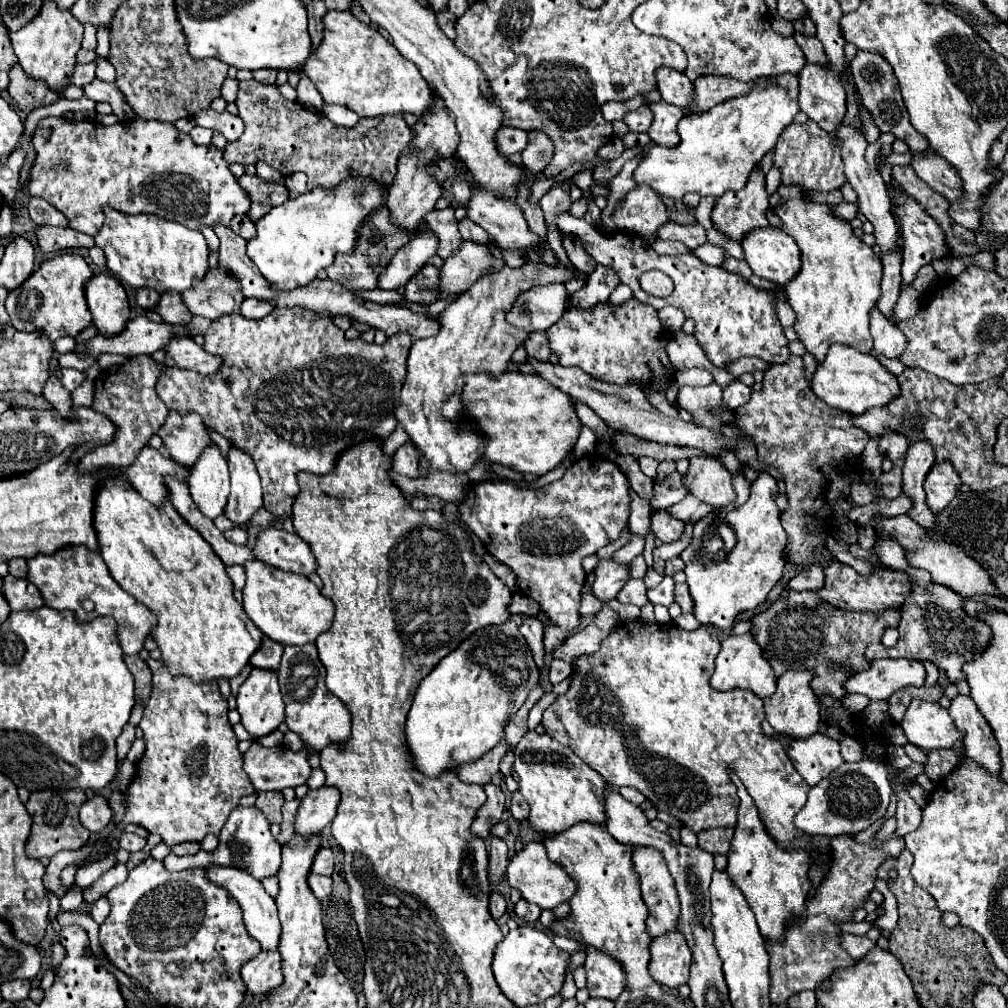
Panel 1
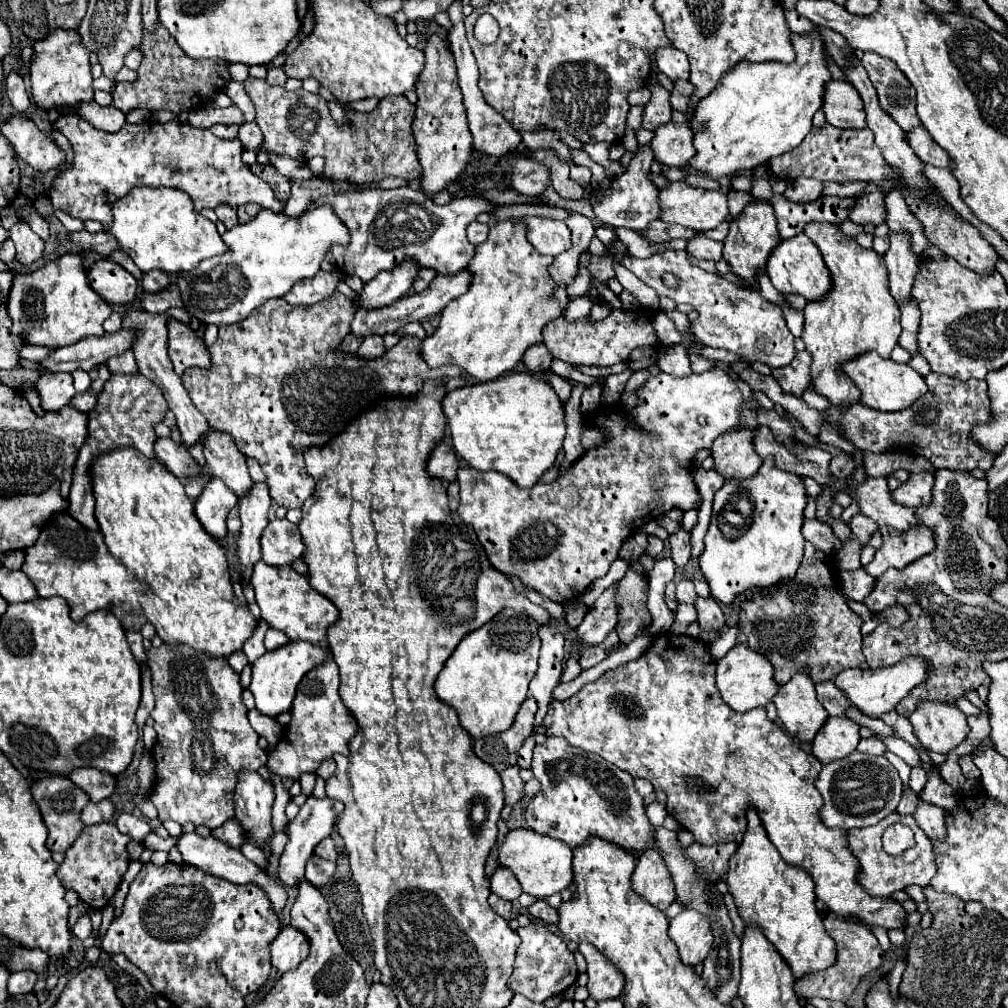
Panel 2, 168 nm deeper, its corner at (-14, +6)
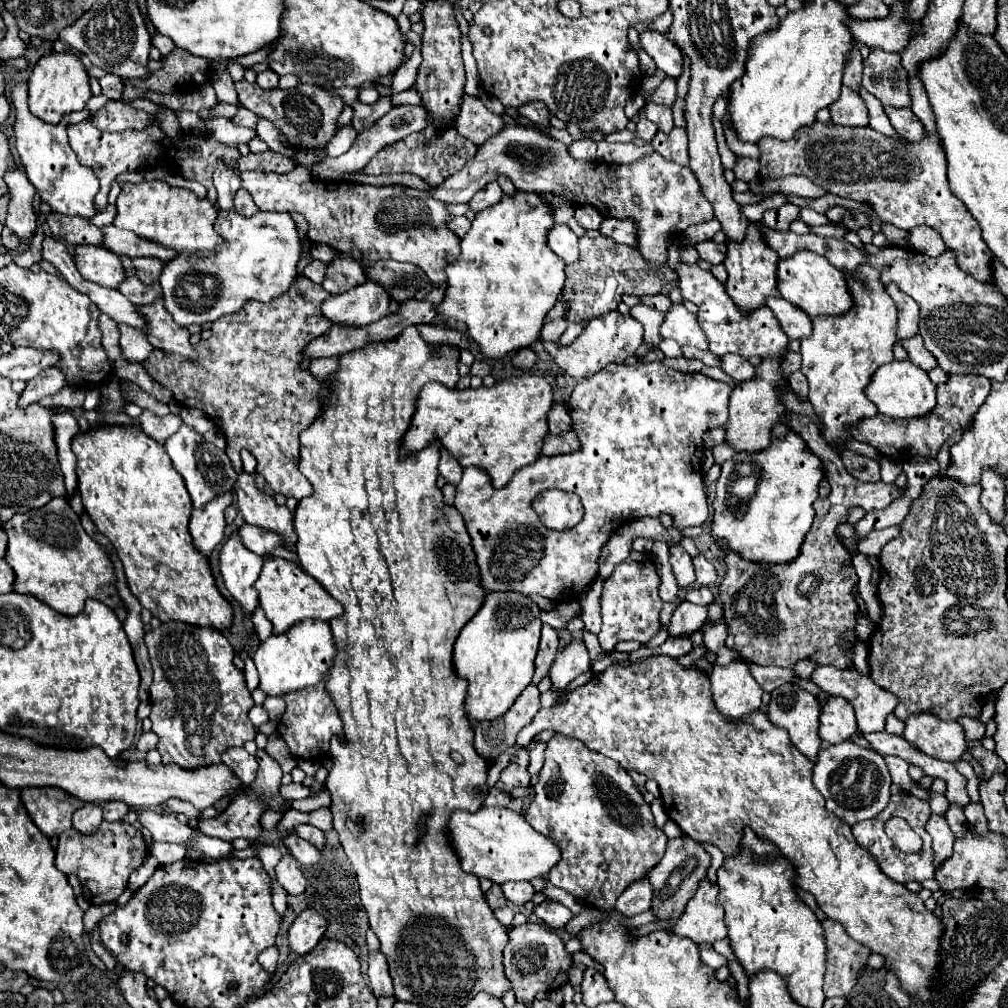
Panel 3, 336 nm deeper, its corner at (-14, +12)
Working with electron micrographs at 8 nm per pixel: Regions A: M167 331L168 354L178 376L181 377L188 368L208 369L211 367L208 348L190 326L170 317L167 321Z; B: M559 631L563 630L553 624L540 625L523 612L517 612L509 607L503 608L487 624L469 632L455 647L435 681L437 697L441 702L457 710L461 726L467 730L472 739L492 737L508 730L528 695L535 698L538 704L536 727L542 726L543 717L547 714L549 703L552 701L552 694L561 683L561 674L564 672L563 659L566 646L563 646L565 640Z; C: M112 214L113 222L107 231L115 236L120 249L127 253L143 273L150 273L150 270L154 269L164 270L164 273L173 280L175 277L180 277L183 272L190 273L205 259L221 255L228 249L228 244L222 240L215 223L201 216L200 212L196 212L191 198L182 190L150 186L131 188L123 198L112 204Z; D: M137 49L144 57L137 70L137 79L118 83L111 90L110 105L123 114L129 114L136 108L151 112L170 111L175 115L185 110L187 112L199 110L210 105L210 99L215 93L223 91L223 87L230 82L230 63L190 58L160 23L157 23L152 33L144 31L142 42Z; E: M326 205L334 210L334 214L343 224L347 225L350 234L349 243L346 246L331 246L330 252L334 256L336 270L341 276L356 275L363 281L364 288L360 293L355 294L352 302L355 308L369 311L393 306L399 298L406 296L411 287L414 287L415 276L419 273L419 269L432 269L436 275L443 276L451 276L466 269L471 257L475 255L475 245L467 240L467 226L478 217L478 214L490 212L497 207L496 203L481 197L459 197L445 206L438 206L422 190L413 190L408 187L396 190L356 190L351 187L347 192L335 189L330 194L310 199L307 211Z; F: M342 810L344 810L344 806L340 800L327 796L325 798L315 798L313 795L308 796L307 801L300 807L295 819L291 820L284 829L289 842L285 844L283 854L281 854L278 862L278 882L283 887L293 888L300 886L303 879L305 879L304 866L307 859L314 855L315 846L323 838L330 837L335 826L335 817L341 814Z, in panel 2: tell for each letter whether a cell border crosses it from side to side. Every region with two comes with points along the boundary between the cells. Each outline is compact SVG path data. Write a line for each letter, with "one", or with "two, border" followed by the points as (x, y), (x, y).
A: one
B: two, border (540, 625), (537, 631), (539, 639), (537, 669), (527, 686), (528, 694)
C: one
D: one
E: two, border (419, 268), (408, 258), (391, 269), (378, 273), (364, 283)
F: one

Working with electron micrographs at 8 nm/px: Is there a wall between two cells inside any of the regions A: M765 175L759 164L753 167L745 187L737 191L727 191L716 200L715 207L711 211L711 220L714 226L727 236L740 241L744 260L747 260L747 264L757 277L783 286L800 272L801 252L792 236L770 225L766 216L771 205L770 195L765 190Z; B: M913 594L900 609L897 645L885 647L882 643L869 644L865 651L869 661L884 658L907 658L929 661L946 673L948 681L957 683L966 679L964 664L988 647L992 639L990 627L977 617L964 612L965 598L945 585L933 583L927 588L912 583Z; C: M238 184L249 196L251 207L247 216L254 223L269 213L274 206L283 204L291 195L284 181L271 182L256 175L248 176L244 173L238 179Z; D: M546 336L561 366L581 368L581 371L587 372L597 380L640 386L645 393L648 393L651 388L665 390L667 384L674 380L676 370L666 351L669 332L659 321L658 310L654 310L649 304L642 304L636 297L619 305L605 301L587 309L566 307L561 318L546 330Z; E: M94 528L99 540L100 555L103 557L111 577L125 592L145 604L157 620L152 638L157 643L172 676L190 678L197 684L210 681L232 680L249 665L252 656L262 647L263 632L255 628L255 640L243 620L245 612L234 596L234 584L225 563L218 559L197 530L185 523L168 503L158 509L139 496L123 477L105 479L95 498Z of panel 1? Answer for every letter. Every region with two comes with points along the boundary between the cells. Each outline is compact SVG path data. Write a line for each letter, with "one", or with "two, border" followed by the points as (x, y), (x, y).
A: two, border (769, 225), (755, 227), (740, 241)
B: one
C: one
D: one
E: one

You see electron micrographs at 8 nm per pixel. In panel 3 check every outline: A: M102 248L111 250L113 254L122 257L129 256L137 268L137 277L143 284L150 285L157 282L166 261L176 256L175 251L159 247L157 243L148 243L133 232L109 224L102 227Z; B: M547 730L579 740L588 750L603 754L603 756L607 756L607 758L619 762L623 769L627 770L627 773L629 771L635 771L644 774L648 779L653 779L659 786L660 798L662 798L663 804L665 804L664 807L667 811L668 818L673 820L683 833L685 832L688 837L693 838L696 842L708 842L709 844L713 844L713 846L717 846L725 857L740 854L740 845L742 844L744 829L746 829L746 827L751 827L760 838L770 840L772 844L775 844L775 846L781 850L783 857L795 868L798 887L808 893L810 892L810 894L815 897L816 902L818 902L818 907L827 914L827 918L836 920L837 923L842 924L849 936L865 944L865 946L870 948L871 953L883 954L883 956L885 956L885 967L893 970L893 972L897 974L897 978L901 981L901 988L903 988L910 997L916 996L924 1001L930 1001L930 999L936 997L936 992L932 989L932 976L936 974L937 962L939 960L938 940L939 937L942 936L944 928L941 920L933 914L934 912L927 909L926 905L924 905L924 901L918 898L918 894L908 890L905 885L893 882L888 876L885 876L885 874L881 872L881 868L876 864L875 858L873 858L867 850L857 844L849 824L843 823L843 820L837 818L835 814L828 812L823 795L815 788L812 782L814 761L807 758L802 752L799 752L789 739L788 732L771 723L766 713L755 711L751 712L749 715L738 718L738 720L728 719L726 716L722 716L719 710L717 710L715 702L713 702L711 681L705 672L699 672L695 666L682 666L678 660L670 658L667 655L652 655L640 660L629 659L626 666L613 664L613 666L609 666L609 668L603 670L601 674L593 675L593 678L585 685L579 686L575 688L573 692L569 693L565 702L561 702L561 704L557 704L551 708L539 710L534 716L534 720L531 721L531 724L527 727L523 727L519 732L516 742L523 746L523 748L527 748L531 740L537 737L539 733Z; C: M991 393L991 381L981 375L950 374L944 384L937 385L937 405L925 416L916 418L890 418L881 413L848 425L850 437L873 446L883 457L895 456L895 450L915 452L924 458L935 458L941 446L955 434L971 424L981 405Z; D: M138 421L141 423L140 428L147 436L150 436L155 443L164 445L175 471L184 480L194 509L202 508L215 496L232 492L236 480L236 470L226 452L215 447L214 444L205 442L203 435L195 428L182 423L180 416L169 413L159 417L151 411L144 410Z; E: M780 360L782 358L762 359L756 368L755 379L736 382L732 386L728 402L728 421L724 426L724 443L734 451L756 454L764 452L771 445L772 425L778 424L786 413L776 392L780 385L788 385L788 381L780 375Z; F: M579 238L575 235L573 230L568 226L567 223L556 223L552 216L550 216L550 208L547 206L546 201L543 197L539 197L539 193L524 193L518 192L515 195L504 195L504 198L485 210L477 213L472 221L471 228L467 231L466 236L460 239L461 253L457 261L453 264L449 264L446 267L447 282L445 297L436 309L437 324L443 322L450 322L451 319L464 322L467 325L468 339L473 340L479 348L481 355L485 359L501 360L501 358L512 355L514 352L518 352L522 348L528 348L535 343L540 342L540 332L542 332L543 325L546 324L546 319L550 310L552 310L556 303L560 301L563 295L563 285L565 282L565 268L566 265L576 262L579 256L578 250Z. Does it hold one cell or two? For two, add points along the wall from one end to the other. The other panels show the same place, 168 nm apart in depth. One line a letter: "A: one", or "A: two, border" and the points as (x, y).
A: two, border (133, 259), (140, 256), (156, 256), (165, 261)
B: one
C: one
D: two, border (182, 423), (173, 434), (165, 444)
E: one
F: two, border (556, 223), (546, 232), (546, 245), (566, 264)

